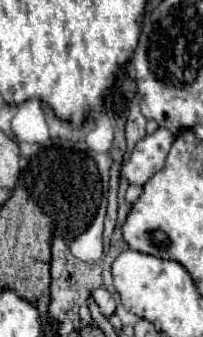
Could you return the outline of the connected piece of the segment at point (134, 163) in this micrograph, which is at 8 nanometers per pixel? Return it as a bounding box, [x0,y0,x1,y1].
[120,128,174,186]

